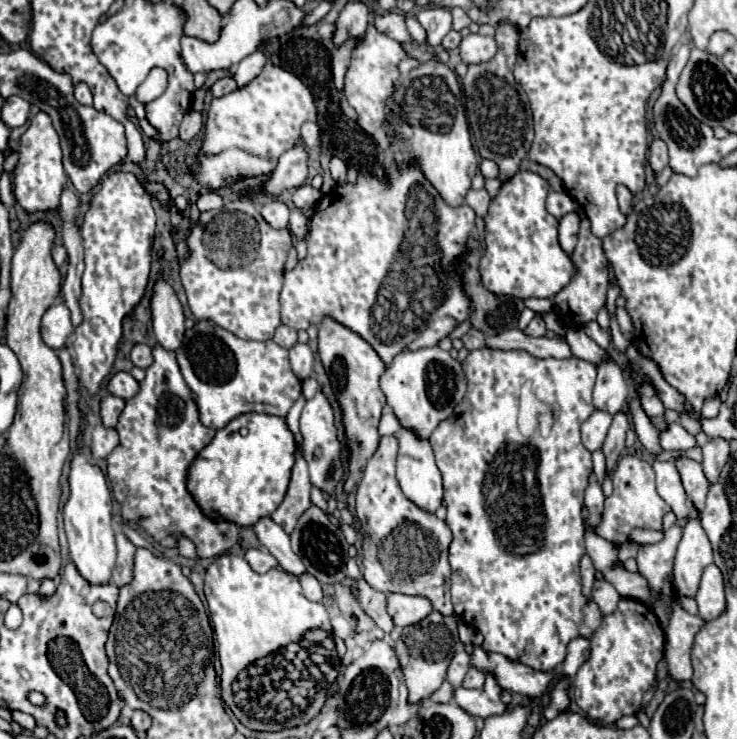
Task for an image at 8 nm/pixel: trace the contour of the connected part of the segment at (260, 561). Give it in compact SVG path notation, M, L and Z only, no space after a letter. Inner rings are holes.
M259 548L247 550L245 560L247 560L249 566L251 566L255 572L259 572L259 574L265 574L265 572L269 572L271 568L277 568L277 566L279 566L279 562L277 562L269 552L261 552Z

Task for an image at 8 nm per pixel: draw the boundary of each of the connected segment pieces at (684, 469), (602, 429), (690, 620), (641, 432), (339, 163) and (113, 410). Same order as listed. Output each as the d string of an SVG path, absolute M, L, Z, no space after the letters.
M679 458L675 462L675 466L681 474L681 482L683 482L683 488L685 488L687 496L691 498L695 508L701 512L705 508L705 496L709 492L709 482L703 474L701 464L695 462L695 460L689 460L689 458Z
M595 410L595 412L583 422L583 426L581 426L583 446L585 446L589 452L601 450L609 426L611 426L611 414L605 414L605 412L601 412L601 410Z
M673 598L673 614L669 618L669 626L665 630L667 642L665 642L665 660L667 660L667 672L673 676L677 682L681 680L691 680L693 672L683 672L691 668L691 646L693 638L703 626L703 620L699 616L687 614L677 600Z
M639 398L629 400L629 414L631 414L633 428L635 428L641 444L643 444L649 452L653 452L653 454L661 452L661 448L657 446L657 428L655 428L653 422L649 420L649 416L645 414Z
M333 156L329 166L331 176L337 184L345 184L347 182L347 166L343 164L343 160L339 156Z
M107 396L101 402L101 420L105 426L117 426L119 416L125 408L125 400L117 398L117 396Z

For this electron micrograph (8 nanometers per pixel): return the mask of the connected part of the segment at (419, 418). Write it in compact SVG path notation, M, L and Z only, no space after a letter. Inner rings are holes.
M433 346L399 352L381 376L381 390L401 426L415 430L421 438L429 438L439 422L453 414L453 406L461 402L467 386L461 364L449 352Z

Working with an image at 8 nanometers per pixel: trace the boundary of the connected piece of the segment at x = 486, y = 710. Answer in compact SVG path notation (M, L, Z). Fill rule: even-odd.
M485 676L485 686L481 690L455 688L453 700L471 716L489 718L507 712L507 704L501 700L501 688L493 676Z

